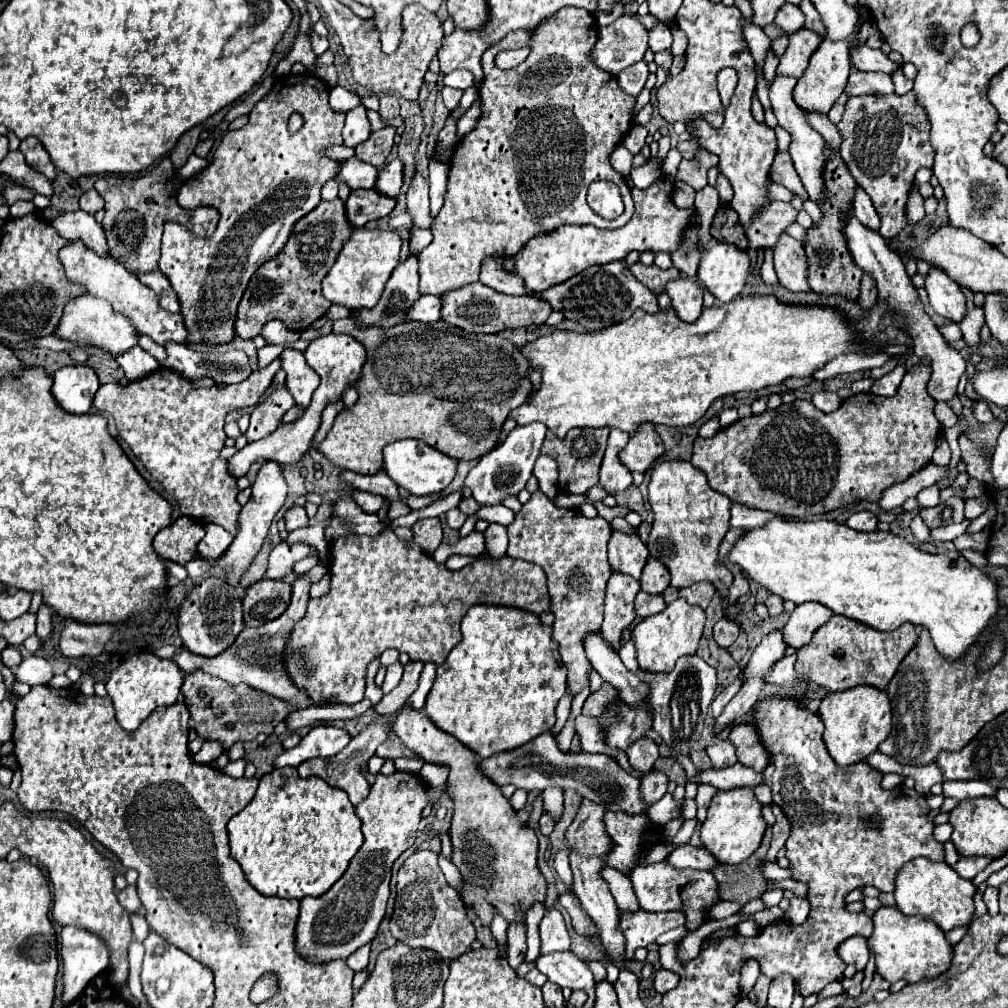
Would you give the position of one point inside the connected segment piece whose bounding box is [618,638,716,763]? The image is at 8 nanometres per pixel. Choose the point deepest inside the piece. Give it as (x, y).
(679, 706)

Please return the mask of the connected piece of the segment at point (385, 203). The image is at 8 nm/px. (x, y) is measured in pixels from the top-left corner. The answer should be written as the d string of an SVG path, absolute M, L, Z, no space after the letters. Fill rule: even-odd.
M356 189L346 199L346 205L348 221L352 221L352 227L364 227L372 219L390 215L396 205L396 199L386 197L376 189Z

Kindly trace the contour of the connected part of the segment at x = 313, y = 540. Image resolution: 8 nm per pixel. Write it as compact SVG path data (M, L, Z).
M326 521L314 525L314 527L304 527L304 529L296 529L288 535L286 543L306 543L306 545L314 545L318 549L318 557L322 563L326 563L328 557L328 543L324 539L324 527Z

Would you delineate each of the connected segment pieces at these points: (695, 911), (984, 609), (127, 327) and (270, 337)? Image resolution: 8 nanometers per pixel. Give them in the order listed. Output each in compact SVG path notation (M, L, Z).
M662 861L662 863L646 865L646 867L644 867L644 865L638 865L638 867L630 873L632 883L634 883L634 875L638 875L638 883L636 883L636 887L634 887L634 893L636 893L638 901L640 901L640 905L642 905L642 901L644 901L644 893L646 893L646 891L656 891L656 895L664 895L664 891L666 891L666 895L668 895L670 891L672 891L672 893L678 893L678 895L680 895L680 901L682 901L682 905L684 905L686 919L688 919L686 927L688 927L690 931L698 929L698 927L704 923L706 909L708 909L714 901L720 899L718 893L716 893L716 881L714 881L712 873L708 873L708 871L688 871L688 869L686 869L686 871L676 871L676 869L668 867L666 861Z
M772 517L764 527L754 527L740 535L732 545L728 559L740 565L750 579L766 587L770 593L782 599L790 599L796 605L816 601L838 615L862 621L864 625L870 625L878 631L894 631L904 621L922 625L930 631L936 649L948 659L958 659L964 655L964 651L988 627L990 619L1000 613L994 581L962 555L952 559L948 555L922 553L906 539L900 539L890 531L860 533L838 521L792 521L784 517Z
M88 293L84 295L78 295L74 299L70 299L66 305L64 305L64 313L60 317L60 323L58 327L54 329L54 335L64 339L64 341L70 341L70 343L86 343L90 347L100 347L100 349L106 349L110 353L122 353L126 349L130 349L132 345L136 345L136 329L128 323L126 317L120 317L112 311L112 307L108 305L108 301L104 299L96 299Z
M278 319L268 321L268 323L262 327L262 333L260 333L260 335L266 339L266 343L274 343L274 345L276 345L276 343L294 343L294 341L300 339L300 333L286 329L286 327L282 325L282 321L278 321Z

